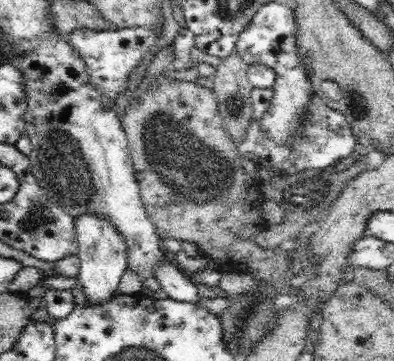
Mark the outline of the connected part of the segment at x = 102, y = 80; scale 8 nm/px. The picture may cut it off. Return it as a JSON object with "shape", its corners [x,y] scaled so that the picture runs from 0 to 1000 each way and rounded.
{"shape":[[[411,66],[409,75],[393,80],[363,72],[249,89],[198,80],[175,94],[170,114],[221,180],[228,227],[256,266],[264,299],[279,299],[284,288],[292,288],[299,260],[310,260],[325,244],[330,205],[350,188],[365,150],[396,122],[396,111],[414,83],[416,69]]]}

